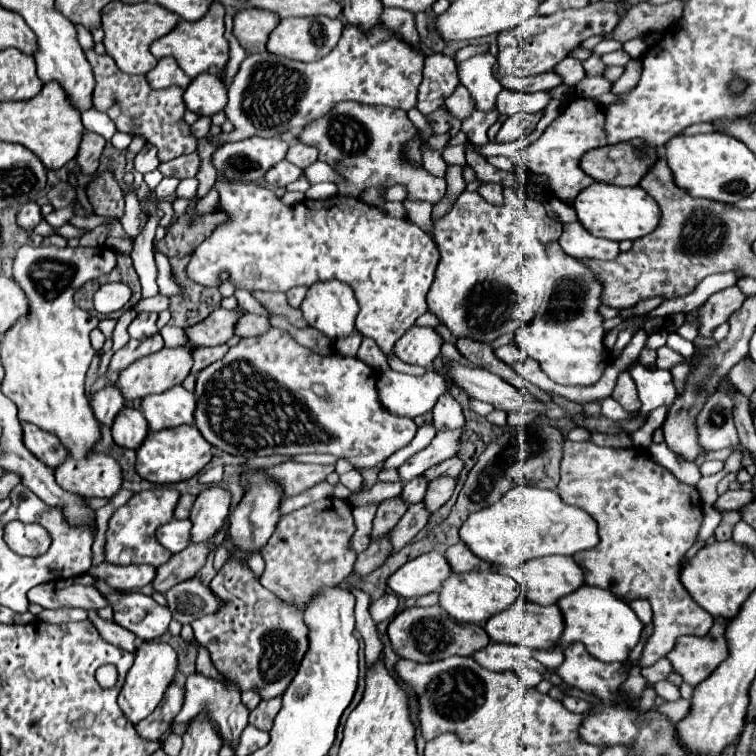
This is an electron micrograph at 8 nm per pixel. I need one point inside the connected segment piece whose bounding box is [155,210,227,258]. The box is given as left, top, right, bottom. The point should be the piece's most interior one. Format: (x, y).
(182, 238)

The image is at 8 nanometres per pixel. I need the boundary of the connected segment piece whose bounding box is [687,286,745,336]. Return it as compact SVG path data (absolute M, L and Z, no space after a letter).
M737 286L725 288L725 290L717 292L717 294L713 294L711 300L701 310L691 312L687 320L699 318L701 320L699 334L701 336L711 336L715 326L727 322L729 316L743 304L743 300L745 300L745 296L743 296L743 292Z

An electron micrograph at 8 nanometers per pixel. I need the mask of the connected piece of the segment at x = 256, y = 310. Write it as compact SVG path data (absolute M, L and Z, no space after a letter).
M235 290L235 294L233 294L233 296L237 298L239 306L241 306L241 308L245 308L247 312L267 316L267 314L265 314L265 308L261 308L261 304L257 304L257 300L255 300L249 292L245 292L245 290Z

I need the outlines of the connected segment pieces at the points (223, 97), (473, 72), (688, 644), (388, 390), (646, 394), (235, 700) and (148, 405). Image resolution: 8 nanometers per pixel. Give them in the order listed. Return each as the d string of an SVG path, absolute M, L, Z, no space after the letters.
M205 72L197 76L185 90L183 100L187 110L195 112L197 116L213 116L223 110L227 102L227 88L221 82L223 72Z
M489 52L471 56L469 60L459 64L461 84L475 98L477 110L491 110L495 106L497 94L503 90L501 84L493 78L493 66L495 56L491 56Z
M715 618L707 636L683 636L679 638L677 648L667 654L669 662L687 684L697 686L729 656L723 636L725 622L725 618Z
M387 370L379 374L377 380L377 396L381 400L381 406L387 412L405 418L423 416L425 412L433 410L437 398L445 392L445 376L433 370L423 376Z
M635 366L631 368L631 378L637 384L639 400L641 400L641 410L647 414L657 406L671 406L675 400L675 388L671 382L671 372L669 370L659 370L655 366Z
M193 672L191 676L187 676L185 686L187 686L185 704L183 704L183 710L179 712L179 716L175 718L175 722L187 722L193 716L197 716L197 712L205 712L221 728L221 734L235 748L243 728L247 726L247 716L249 716L249 708L241 702L241 688L237 688L237 684L233 684L233 680L225 680L225 676L221 676L221 680L219 680L219 678L205 676L201 672Z
M173 386L167 392L147 396L143 402L143 414L153 432L163 428L175 428L181 424L193 424L195 394L183 386Z

